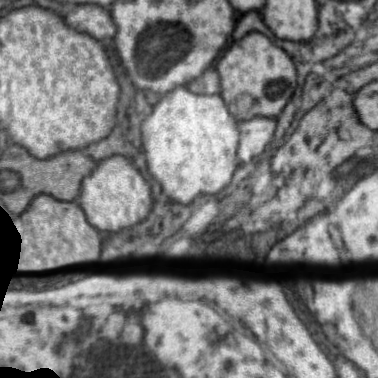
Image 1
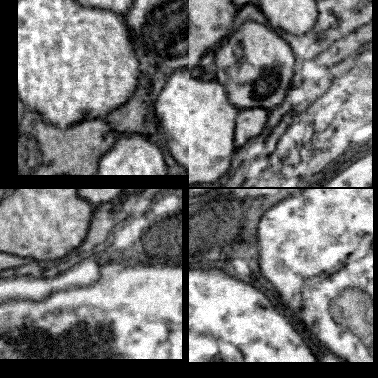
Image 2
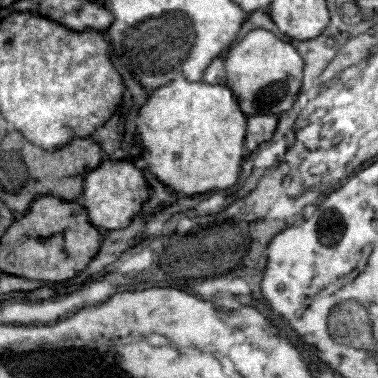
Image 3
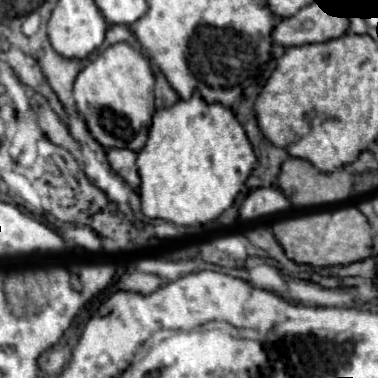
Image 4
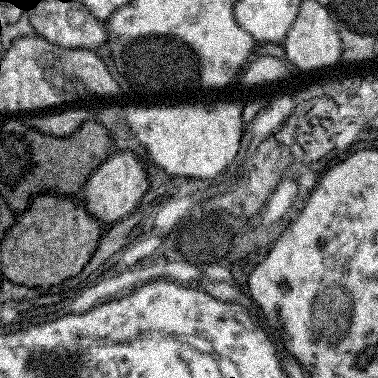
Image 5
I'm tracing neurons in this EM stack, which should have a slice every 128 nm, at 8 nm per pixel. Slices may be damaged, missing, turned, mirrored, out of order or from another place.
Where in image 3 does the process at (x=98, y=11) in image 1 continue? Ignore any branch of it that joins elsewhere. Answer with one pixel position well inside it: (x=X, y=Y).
(x=66, y=8)

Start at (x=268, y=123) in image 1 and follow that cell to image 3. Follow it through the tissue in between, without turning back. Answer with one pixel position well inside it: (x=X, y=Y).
(x=260, y=129)

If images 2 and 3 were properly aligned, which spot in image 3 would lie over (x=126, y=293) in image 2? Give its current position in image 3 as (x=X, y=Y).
(x=134, y=312)

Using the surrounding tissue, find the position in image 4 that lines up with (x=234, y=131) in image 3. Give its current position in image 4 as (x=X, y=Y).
(x=151, y=161)

